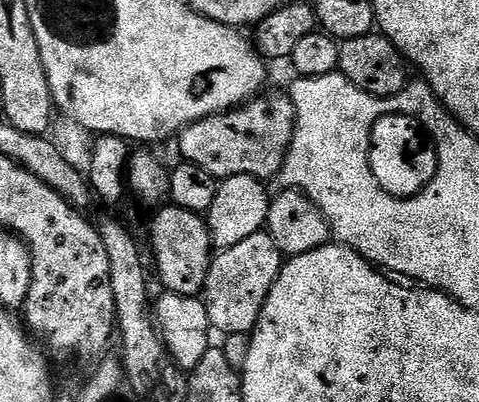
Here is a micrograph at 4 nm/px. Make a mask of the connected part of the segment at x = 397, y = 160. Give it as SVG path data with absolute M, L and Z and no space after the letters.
M406 114L383 116L375 121L370 137L373 178L388 196L413 198L437 174L439 154L428 133L423 131L420 121L412 120Z

